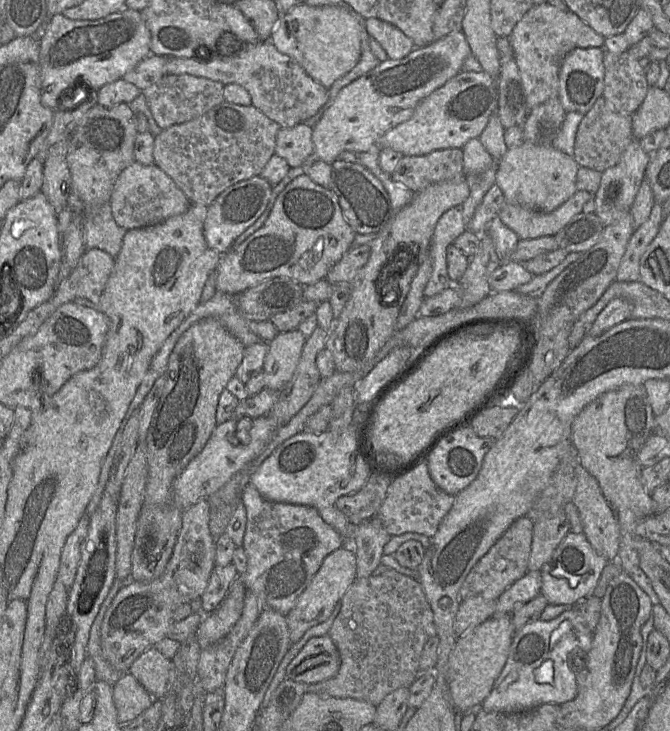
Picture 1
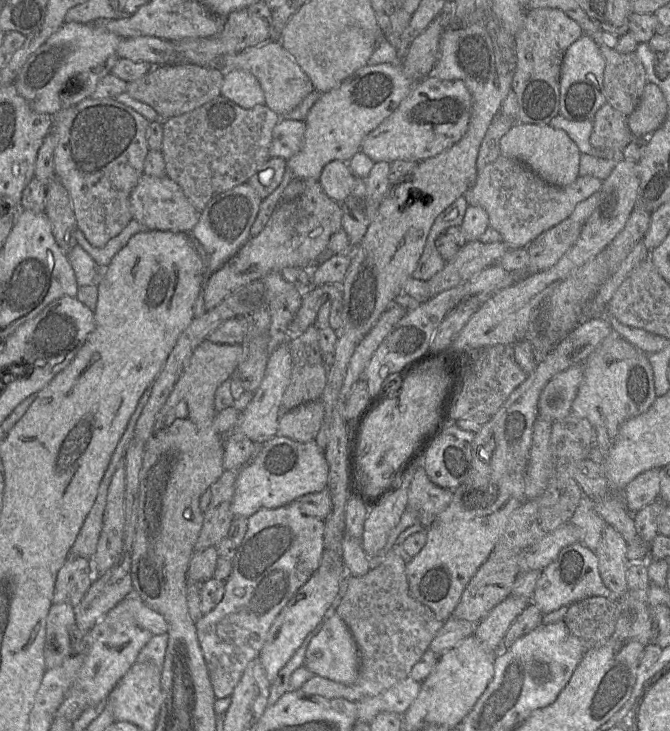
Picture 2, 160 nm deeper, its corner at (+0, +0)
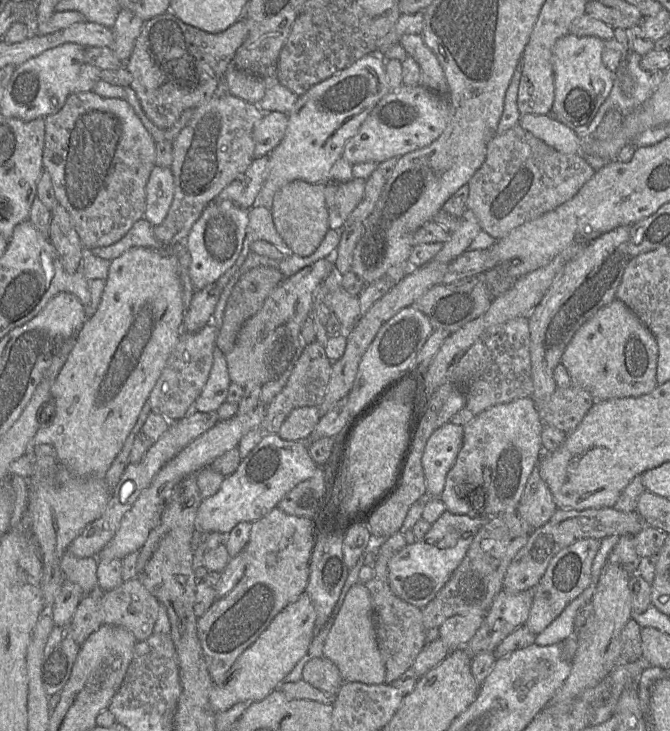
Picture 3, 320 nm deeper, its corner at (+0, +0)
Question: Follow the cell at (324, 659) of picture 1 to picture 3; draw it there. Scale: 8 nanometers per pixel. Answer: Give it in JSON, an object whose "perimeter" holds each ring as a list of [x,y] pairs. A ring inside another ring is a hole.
{"perimeter":[[[363,582],[354,584],[348,591],[325,639],[323,657],[338,667],[344,682],[365,684],[385,682],[386,668],[377,642],[371,597]]]}

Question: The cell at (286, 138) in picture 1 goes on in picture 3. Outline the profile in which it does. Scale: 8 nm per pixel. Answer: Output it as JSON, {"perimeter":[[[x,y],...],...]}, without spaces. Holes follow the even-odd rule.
{"perimeter":[[[278,111],[264,113],[254,128],[255,158],[270,154],[283,139],[287,125],[287,114]]]}

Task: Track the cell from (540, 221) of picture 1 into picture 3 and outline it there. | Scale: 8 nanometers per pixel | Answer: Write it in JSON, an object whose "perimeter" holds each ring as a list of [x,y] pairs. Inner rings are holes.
{"perimeter":[[[516,124],[502,134],[495,134],[488,144],[483,164],[468,182],[466,209],[475,213],[482,230],[499,240],[514,228],[571,199],[594,173],[594,168],[587,163],[580,152],[562,153]]]}

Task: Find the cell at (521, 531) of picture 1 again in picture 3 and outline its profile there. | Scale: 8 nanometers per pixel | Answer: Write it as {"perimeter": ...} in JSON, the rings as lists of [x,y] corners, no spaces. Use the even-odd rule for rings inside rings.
{"perimeter":[[[461,614],[446,619],[438,628],[439,638],[451,650],[465,648],[480,627],[485,614]]]}

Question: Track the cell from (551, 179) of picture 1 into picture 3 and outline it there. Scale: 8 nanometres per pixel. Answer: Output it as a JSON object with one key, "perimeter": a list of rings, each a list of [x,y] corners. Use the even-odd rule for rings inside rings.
{"perimeter":[[[523,114],[518,124],[556,150],[573,154],[580,152],[581,139],[573,129],[548,114]]]}

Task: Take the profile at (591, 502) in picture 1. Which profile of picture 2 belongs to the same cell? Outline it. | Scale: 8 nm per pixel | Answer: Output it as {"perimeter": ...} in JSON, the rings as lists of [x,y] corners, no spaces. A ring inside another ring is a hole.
{"perimeter":[[[606,525],[594,553],[598,559],[600,577],[612,597],[617,599],[623,596],[628,592],[626,574],[630,563],[622,535]]]}

